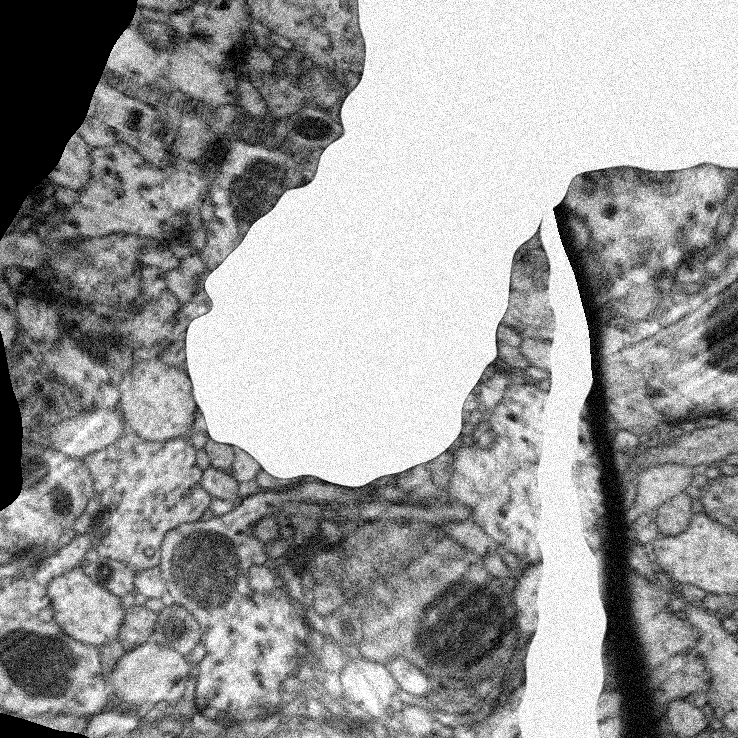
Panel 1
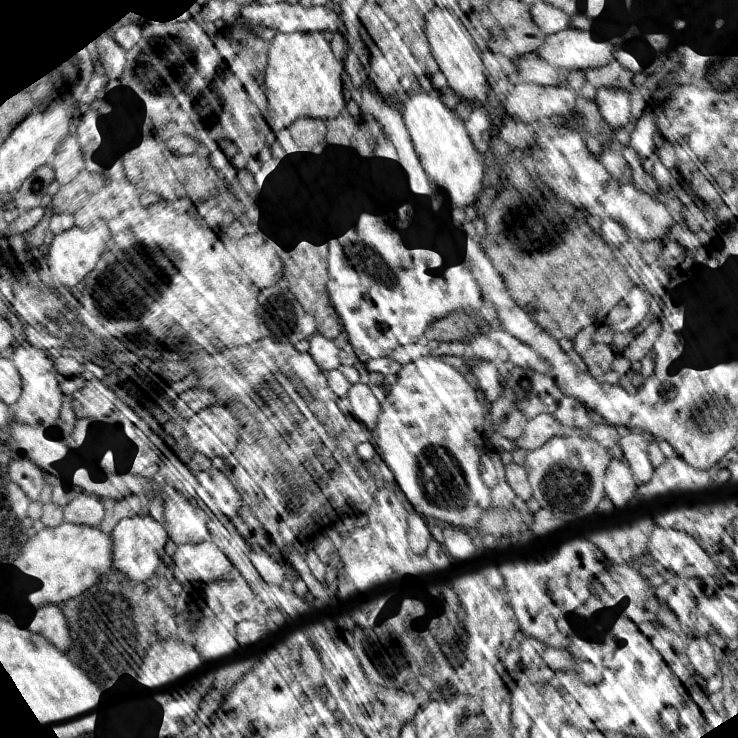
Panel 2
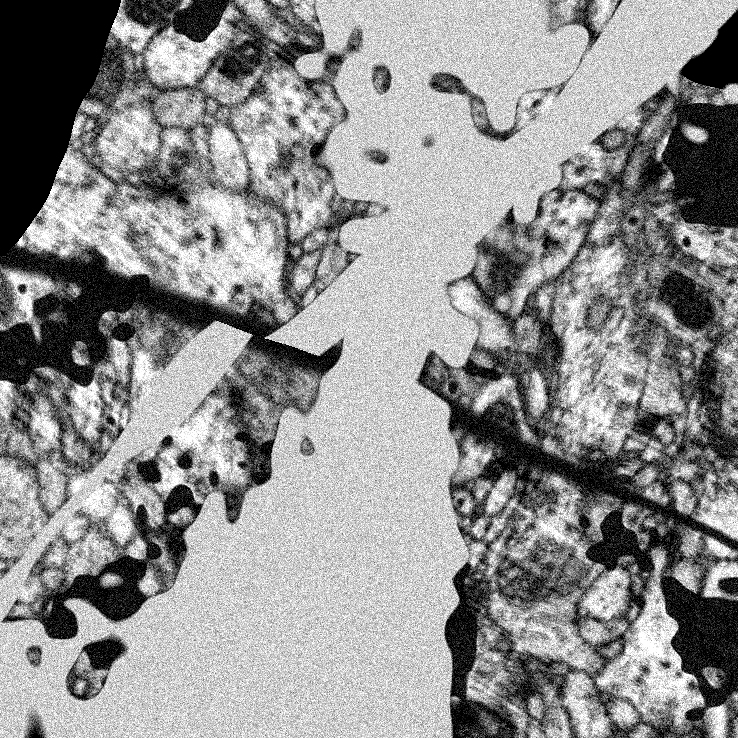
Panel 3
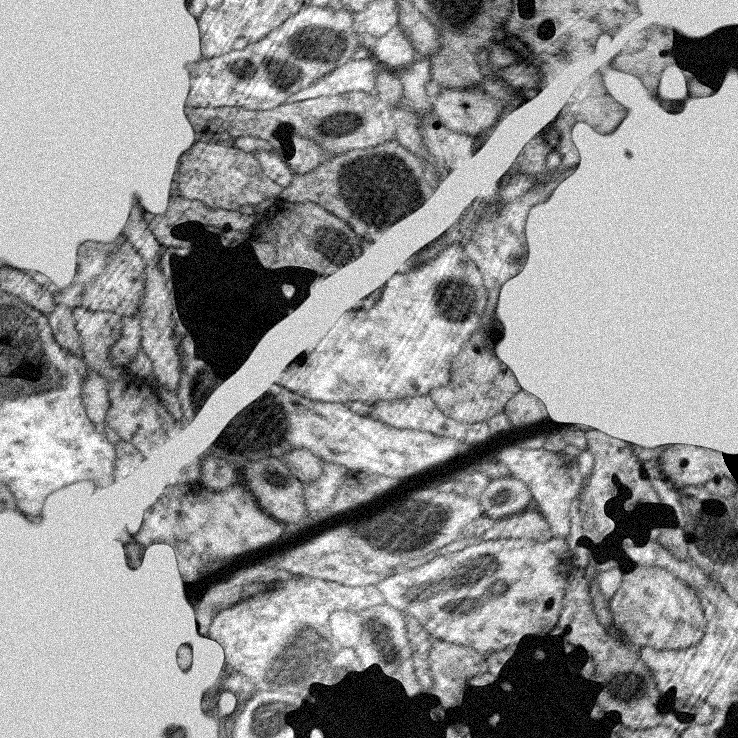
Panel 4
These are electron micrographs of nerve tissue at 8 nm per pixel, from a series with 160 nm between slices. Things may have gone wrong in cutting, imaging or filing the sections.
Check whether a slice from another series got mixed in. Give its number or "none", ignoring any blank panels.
4

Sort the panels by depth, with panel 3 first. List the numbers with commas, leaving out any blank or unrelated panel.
3, 2, 1

